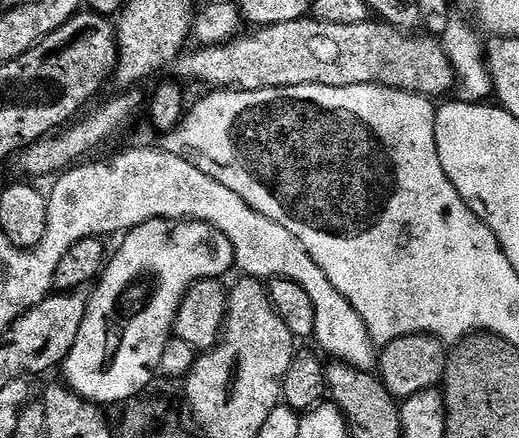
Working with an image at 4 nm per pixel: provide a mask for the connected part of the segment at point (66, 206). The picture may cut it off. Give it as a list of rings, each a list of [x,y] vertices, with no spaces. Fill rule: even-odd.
[[[135,147],[104,163],[87,161],[58,176],[59,243],[44,241],[27,249],[27,259],[31,261],[31,273],[35,277],[33,281],[41,281],[39,289],[54,288],[57,265],[61,265],[61,257],[65,257],[65,253],[69,253],[77,241],[118,236],[150,219],[195,219],[199,223],[211,224],[225,235],[235,250],[235,267],[243,270],[240,272],[244,276],[260,281],[288,279],[305,289],[309,301],[313,303],[313,339],[319,342],[318,350],[324,356],[331,355],[327,357],[347,363],[359,371],[374,372],[377,367],[377,345],[369,337],[365,321],[361,321],[353,305],[349,305],[349,301],[341,297],[337,289],[333,289],[329,277],[325,277],[317,261],[309,257],[301,241],[297,241],[297,237],[293,237],[285,225],[277,225],[277,221],[257,213],[257,209],[237,197],[233,189],[209,177],[209,173],[201,173],[201,169],[185,161],[185,157],[159,147]]]

